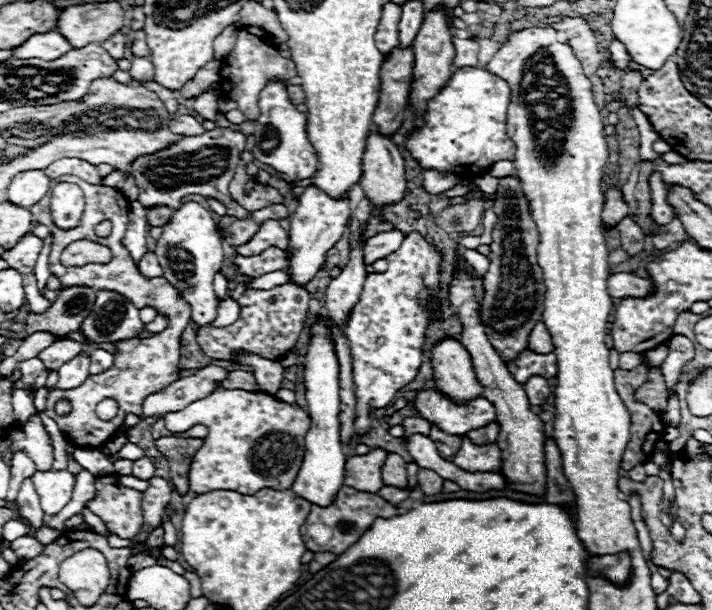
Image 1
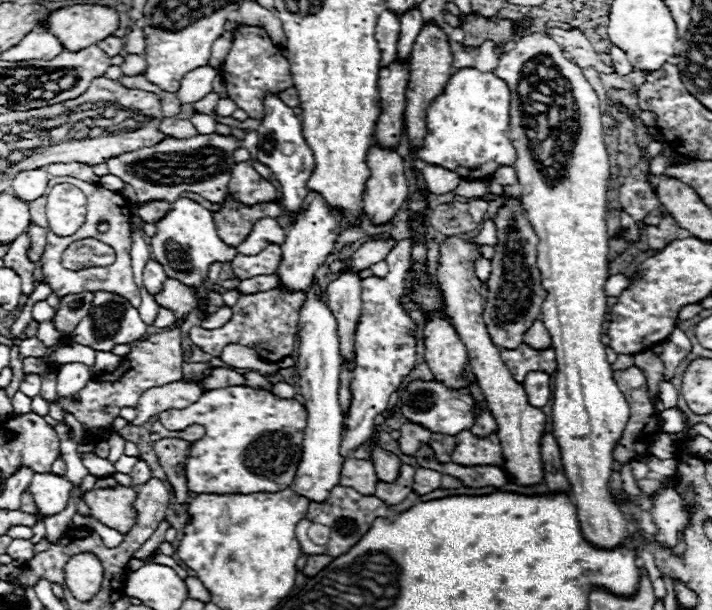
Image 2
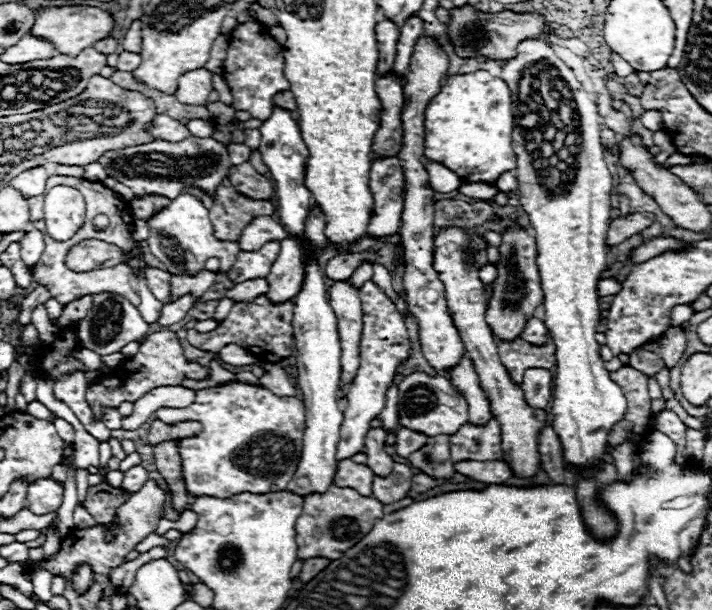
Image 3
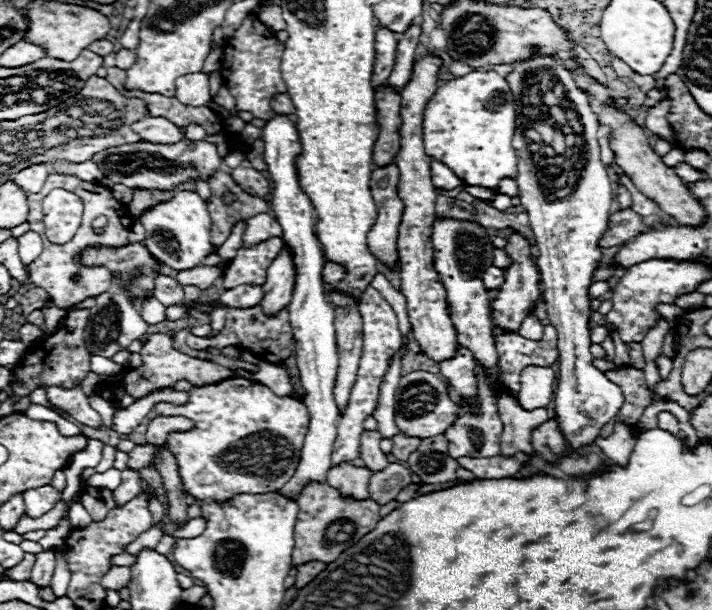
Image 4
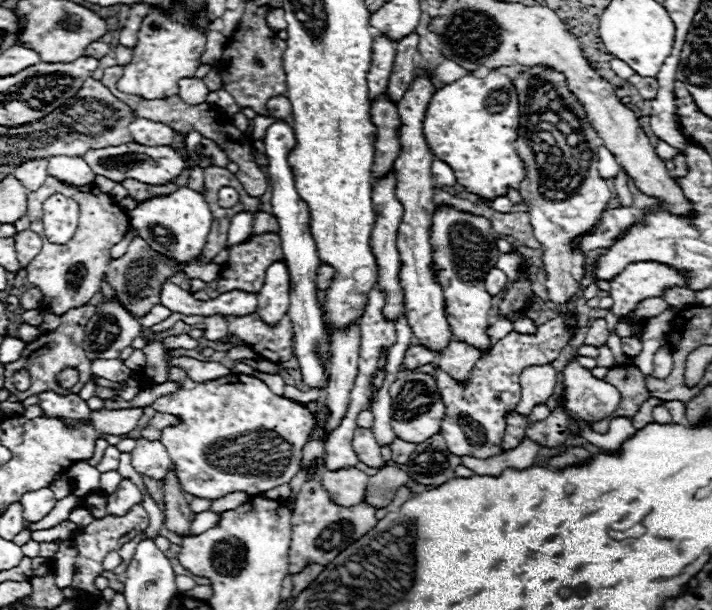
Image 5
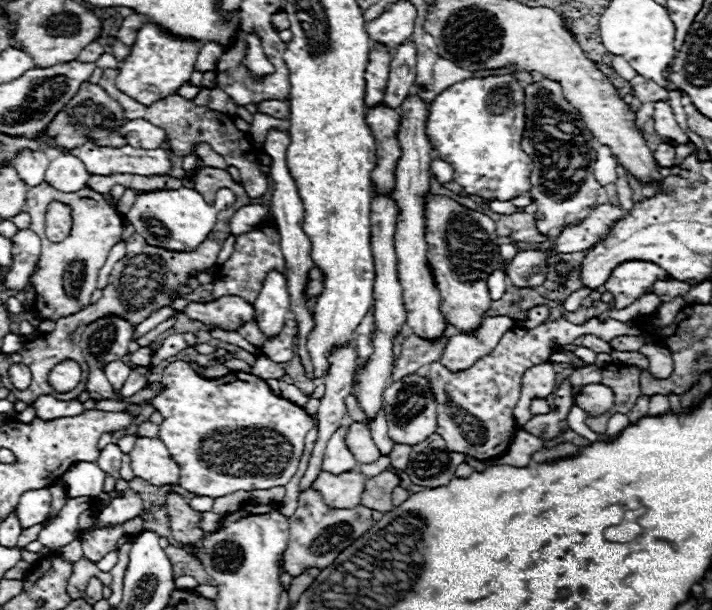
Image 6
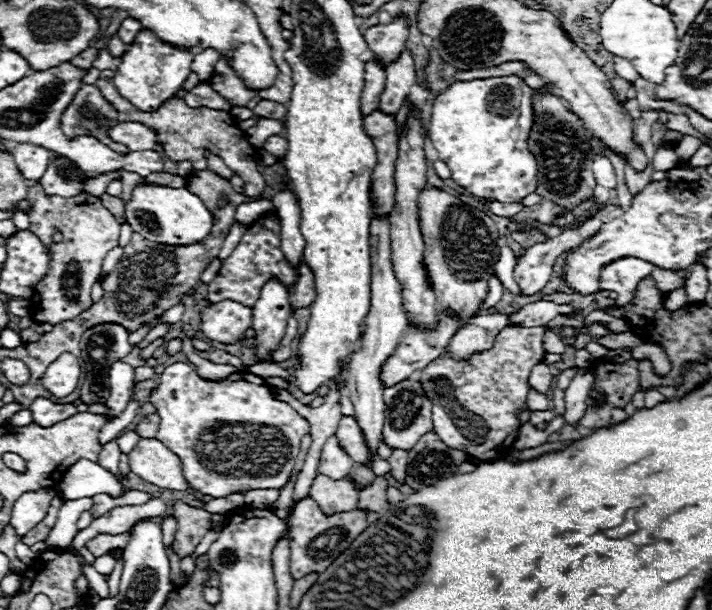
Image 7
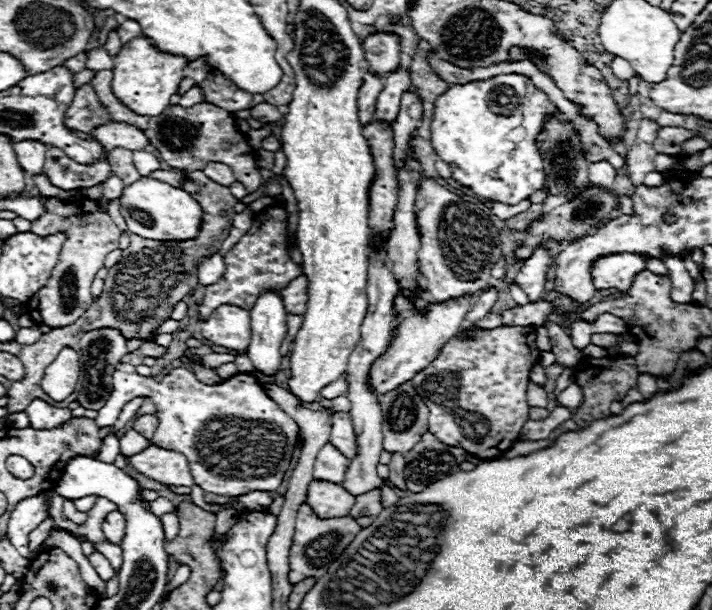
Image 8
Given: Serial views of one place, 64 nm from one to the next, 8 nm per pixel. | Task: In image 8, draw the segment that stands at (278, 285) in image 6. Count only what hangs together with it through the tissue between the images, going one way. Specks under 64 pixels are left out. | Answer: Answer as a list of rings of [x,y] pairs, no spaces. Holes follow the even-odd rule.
[[[264,290],[250,310],[252,338],[248,356],[262,374],[276,374],[280,366],[280,344],[286,336],[286,308],[278,290]]]

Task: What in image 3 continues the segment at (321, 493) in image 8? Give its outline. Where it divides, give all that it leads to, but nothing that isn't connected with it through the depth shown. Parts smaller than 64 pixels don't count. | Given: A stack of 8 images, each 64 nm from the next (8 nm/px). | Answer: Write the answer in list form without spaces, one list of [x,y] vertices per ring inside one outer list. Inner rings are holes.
[[[350,458],[340,460],[334,484],[344,488],[354,488],[360,496],[372,496],[374,472],[366,464],[356,464]]]

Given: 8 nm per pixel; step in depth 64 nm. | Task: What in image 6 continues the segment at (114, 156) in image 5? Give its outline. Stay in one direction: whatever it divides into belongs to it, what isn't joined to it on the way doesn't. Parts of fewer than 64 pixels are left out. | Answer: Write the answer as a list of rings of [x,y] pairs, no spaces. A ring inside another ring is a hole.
[[[86,142],[82,148],[72,150],[70,154],[78,156],[86,170],[90,174],[140,174],[140,176],[152,176],[152,174],[170,174],[172,160],[168,150],[154,148],[108,148],[108,146],[96,146],[92,142]]]

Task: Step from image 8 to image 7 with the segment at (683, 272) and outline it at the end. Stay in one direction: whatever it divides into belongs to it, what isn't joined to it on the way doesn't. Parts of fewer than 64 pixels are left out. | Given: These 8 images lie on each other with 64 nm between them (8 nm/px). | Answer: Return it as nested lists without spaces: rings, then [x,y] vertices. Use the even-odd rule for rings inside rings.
[[[684,288],[670,292],[670,294],[666,296],[666,302],[664,302],[666,310],[670,310],[670,312],[676,312],[676,310],[680,310],[680,308],[686,306],[686,304],[688,304],[688,300],[686,300],[686,290],[684,290]]]

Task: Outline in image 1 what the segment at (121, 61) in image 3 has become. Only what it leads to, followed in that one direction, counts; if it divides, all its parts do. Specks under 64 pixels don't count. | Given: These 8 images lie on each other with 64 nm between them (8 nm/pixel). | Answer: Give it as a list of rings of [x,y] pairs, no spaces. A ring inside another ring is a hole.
[[[134,58],[132,60],[132,70],[130,76],[136,82],[146,82],[146,80],[154,80],[154,66],[148,58]]]

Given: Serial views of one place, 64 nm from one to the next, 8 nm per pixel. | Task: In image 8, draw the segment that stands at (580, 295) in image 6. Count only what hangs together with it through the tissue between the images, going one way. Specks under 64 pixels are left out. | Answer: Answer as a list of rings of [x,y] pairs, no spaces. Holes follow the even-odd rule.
[[[540,300],[540,302],[528,302],[524,306],[506,310],[502,314],[504,326],[534,326],[540,328],[546,324],[550,314],[556,312],[556,306],[552,302]]]

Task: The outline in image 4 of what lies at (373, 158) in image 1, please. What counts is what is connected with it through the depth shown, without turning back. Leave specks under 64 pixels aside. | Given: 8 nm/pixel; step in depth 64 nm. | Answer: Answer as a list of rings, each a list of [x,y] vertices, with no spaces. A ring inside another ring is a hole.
[[[394,162],[388,166],[376,166],[372,172],[372,196],[378,206],[378,216],[368,232],[368,246],[372,254],[386,264],[394,264],[396,260],[396,238],[404,210],[398,196],[398,182],[400,170]]]

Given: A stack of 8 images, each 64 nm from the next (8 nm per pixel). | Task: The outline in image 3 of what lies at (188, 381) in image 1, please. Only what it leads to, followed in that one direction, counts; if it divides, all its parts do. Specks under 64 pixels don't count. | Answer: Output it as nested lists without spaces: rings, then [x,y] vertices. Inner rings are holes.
[[[160,386],[144,394],[144,398],[140,398],[134,404],[134,412],[122,418],[122,428],[136,430],[152,416],[152,412],[160,408],[184,408],[190,406],[194,400],[196,400],[196,390],[184,386]]]

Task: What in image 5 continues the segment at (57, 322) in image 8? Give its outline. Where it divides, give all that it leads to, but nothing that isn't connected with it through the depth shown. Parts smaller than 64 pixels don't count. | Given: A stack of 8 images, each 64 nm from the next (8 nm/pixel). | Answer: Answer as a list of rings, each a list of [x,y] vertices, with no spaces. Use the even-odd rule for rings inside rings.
[[[48,176],[44,186],[40,186],[36,192],[28,192],[28,220],[30,220],[30,228],[34,232],[38,232],[42,236],[42,204],[48,198],[48,194],[54,192],[62,192],[70,198],[74,198],[76,202],[80,202],[80,226],[74,234],[74,238],[66,244],[52,244],[46,242],[42,244],[42,252],[28,264],[26,274],[28,280],[42,290],[44,294],[44,302],[42,302],[42,310],[54,312],[54,314],[64,314],[70,308],[78,308],[84,306],[96,292],[100,292],[104,276],[106,276],[106,266],[108,266],[108,258],[110,258],[110,248],[114,244],[118,244],[126,232],[128,232],[128,214],[118,206],[118,202],[114,202],[108,194],[100,192],[98,188],[76,188],[76,186],[68,186],[64,182],[60,182],[58,178]]]

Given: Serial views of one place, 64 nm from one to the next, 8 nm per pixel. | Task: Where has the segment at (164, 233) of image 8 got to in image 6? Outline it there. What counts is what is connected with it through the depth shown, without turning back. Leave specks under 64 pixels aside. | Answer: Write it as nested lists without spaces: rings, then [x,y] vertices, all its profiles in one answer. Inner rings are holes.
[[[182,186],[178,190],[158,190],[158,192],[138,194],[134,206],[124,216],[126,222],[130,222],[142,238],[146,238],[148,244],[174,252],[190,252],[196,250],[212,232],[216,213],[231,207],[235,200],[236,196],[230,189],[222,188],[216,194],[215,203],[210,206],[206,204],[200,192]]]

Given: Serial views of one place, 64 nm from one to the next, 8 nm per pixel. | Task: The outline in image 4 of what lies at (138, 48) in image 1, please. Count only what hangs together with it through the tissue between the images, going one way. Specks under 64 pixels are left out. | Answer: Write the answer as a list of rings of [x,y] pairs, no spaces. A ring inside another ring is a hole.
[[[134,18],[134,20],[128,24],[126,32],[122,34],[120,46],[126,48],[126,50],[136,50],[136,48],[138,48],[138,42],[140,42],[140,36],[138,36],[138,34],[140,34],[140,20]]]

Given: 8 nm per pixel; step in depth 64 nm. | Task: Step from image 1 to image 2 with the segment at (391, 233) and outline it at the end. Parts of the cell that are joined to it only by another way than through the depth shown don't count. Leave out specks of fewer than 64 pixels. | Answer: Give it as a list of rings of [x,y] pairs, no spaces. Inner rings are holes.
[[[380,238],[380,240],[368,240],[366,244],[362,244],[348,260],[334,260],[330,264],[332,272],[338,270],[348,270],[348,268],[356,268],[356,270],[364,270],[370,268],[372,264],[380,262],[386,258],[386,254],[396,246],[394,238]]]

